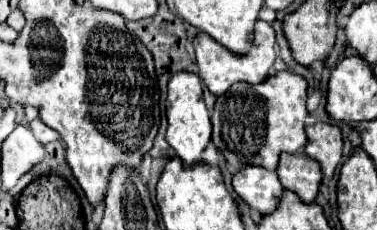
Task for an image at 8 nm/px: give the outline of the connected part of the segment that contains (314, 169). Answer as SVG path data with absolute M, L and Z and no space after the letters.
M282 153L276 173L284 189L296 191L304 203L312 203L316 199L322 185L322 171L308 155Z

